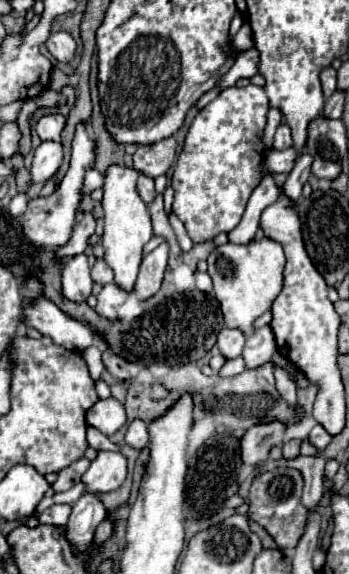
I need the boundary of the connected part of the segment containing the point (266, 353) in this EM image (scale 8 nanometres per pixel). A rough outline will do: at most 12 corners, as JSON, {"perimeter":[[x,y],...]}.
{"perimeter":[[259,327],[247,337],[243,359],[259,367],[275,351],[273,331]]}

